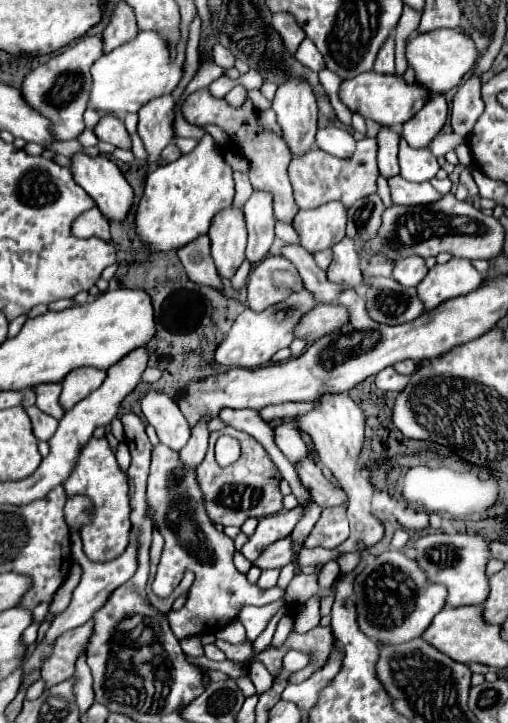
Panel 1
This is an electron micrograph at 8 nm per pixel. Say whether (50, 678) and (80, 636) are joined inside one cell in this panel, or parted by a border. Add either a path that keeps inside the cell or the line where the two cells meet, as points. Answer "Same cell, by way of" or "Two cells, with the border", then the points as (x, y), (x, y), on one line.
Same cell, by way of (70, 660)

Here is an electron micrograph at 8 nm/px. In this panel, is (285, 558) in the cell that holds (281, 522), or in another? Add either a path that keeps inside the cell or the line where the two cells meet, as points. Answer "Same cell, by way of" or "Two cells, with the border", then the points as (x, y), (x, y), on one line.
Two cells, with the border (252, 563), (256, 562), (257, 558), (260, 558), (263, 550), (266, 550), (269, 544), (290, 537)

